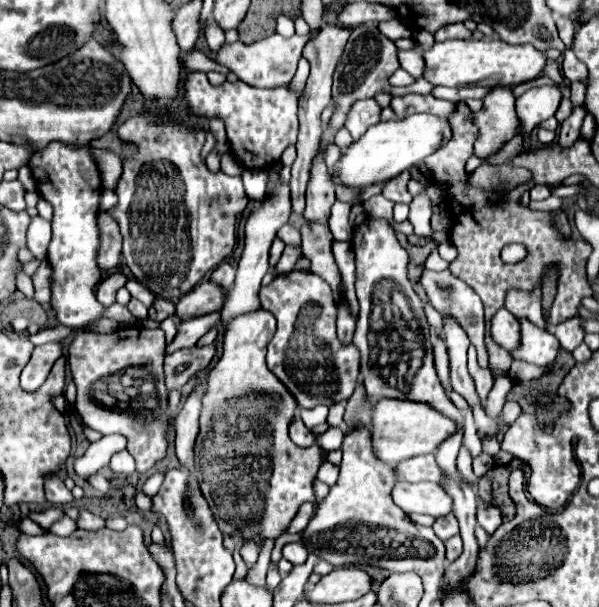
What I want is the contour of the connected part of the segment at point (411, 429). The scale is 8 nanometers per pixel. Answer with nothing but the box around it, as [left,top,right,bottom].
[372,399,456,465]

